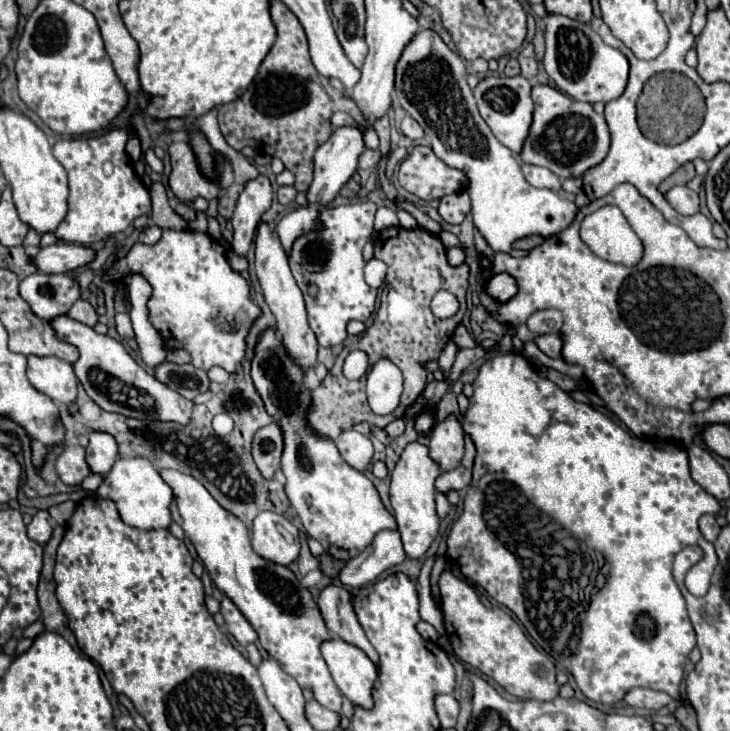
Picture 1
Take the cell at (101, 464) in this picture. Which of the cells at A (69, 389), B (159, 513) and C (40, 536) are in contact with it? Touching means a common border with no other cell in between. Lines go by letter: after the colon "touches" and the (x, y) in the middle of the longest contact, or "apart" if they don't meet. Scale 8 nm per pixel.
A: apart
B: touches (111, 468)
C: apart

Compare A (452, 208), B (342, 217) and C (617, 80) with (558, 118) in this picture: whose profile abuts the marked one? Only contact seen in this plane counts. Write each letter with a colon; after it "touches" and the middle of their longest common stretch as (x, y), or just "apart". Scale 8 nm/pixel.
A: apart
B: apart
C: touches (572, 97)

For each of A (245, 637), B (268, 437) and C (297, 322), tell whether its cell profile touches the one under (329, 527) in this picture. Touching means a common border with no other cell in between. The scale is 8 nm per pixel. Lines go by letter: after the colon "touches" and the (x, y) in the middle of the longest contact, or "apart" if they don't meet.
A: apart
B: touches (282, 441)
C: touches (287, 350)

